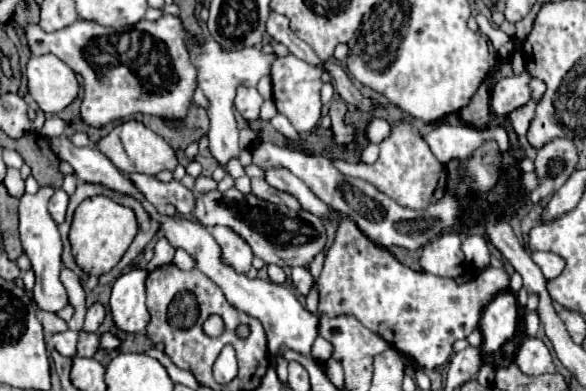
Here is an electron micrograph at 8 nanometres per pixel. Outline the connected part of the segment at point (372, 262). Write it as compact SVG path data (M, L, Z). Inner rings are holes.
M341 214L335 240L331 248L327 250L323 270L317 280L317 290L319 290L319 312L327 314L331 318L349 314L355 316L363 326L367 326L371 332L377 332L381 338L389 340L397 352L405 354L407 358L415 360L421 368L425 370L435 370L441 368L449 362L451 356L451 346L453 342L467 338L475 328L481 318L481 310L487 306L487 302L501 290L505 290L509 276L501 268L485 268L477 278L459 284L453 278L443 278L435 276L429 272L415 272L409 266L403 266L395 256L383 248L373 244L355 224L355 220L349 214Z

